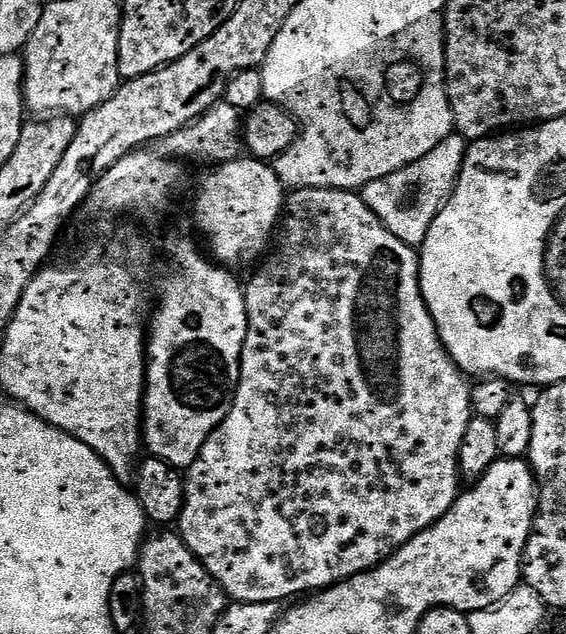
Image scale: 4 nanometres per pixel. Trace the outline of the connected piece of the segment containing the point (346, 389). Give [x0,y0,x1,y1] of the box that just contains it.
[177,188,473,604]

